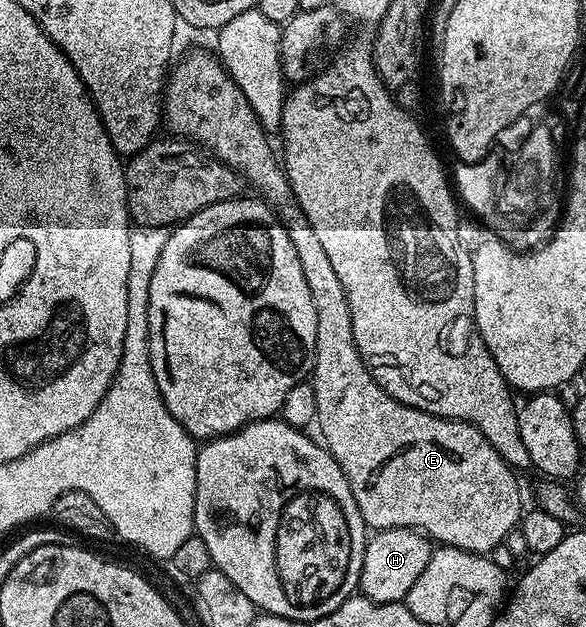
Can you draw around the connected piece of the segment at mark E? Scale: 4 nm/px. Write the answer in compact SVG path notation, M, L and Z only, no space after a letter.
M196 50L178 62L166 79L166 89L162 95L162 118L166 126L177 130L180 133L177 135L199 144L227 166L234 167L245 183L253 186L256 189L253 191L276 211L276 217L288 229L290 240L294 240L294 250L298 252L298 260L302 260L310 296L314 296L314 312L318 312L316 359L310 375L318 399L315 425L320 426L319 437L323 445L327 446L334 460L338 460L350 484L350 492L354 492L354 500L358 500L358 512L362 512L365 527L373 531L390 528L418 530L441 546L453 546L471 554L491 555L492 550L503 543L507 533L518 526L522 517L517 471L488 443L482 431L469 422L455 422L453 418L439 418L418 408L410 408L391 398L376 383L354 342L346 288L342 288L314 228L310 228L310 220L306 220L302 208L296 203L283 165L277 155L276 158L272 155L272 146L268 143L269 131L259 122L246 96L215 53Z

